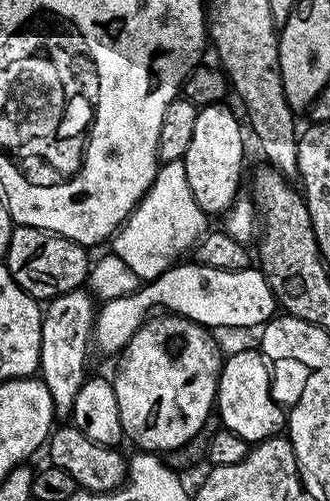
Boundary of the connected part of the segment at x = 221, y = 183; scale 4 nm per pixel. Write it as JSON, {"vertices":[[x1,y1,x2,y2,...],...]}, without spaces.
{"vertices":[[227,104,202,107,196,122,193,123,189,152,185,152,182,160,185,164,185,176,189,176,189,192,193,192,193,200,197,200,197,204,209,216,226,215,241,194,239,173,243,170,245,130,241,125,240,115,236,114]]}

